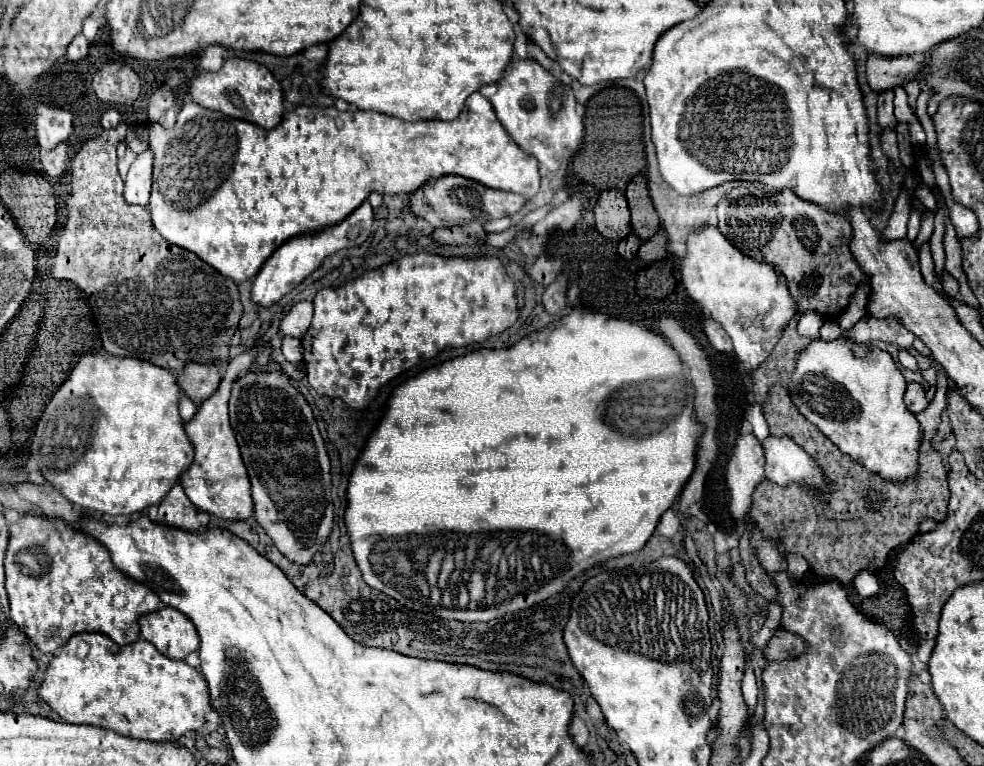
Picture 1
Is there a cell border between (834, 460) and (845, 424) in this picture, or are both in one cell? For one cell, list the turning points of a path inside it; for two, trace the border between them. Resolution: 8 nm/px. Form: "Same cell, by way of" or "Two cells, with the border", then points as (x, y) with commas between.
Two cells, with the border (795, 405), (798, 407), (799, 412), (811, 424), (816, 425), (842, 453), (850, 456), (854, 461), (857, 461), (871, 472), (877, 473), (885, 480)

